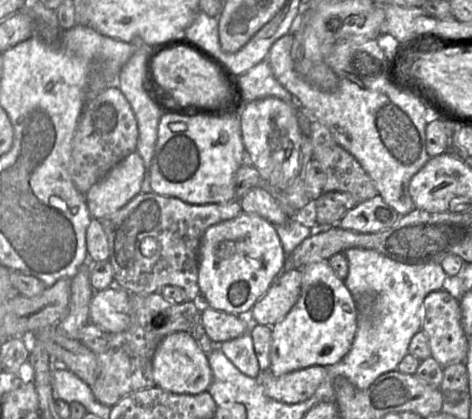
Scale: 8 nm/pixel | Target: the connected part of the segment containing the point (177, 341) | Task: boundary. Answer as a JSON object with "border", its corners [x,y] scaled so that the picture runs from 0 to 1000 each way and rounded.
{"border":[[[398,792],[358,797],[337,819],[324,850],[322,883],[328,919],[369,940],[428,938],[441,931],[451,905],[439,847]]]}

